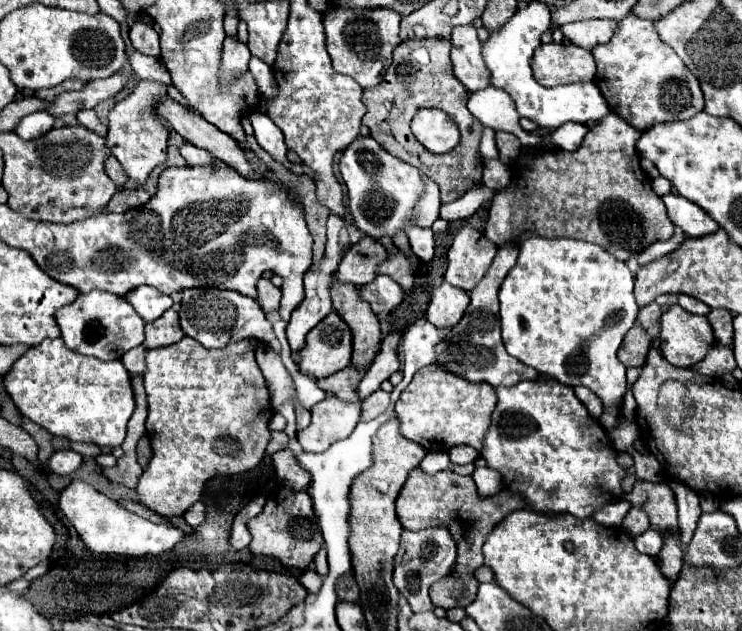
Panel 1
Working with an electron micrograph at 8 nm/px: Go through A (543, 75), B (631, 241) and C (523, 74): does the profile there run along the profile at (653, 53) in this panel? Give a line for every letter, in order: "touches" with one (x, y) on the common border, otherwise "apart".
A: touches (595, 64)
B: touches (626, 121)
C: touches (602, 94)

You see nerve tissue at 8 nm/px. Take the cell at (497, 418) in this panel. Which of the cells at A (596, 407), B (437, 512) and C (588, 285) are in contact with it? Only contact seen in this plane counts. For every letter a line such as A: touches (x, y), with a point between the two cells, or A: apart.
A: touches (584, 404)
B: touches (517, 494)
C: touches (557, 380)

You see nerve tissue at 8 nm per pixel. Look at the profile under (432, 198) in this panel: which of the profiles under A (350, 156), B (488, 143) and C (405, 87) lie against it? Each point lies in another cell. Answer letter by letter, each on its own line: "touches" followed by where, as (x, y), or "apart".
A: touches (418, 198)
B: apart
C: touches (436, 184)

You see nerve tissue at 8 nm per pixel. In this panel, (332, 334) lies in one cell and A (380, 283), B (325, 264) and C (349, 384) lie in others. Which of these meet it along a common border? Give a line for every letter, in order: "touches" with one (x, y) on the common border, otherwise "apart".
A: apart
B: touches (312, 328)
C: touches (333, 374)

